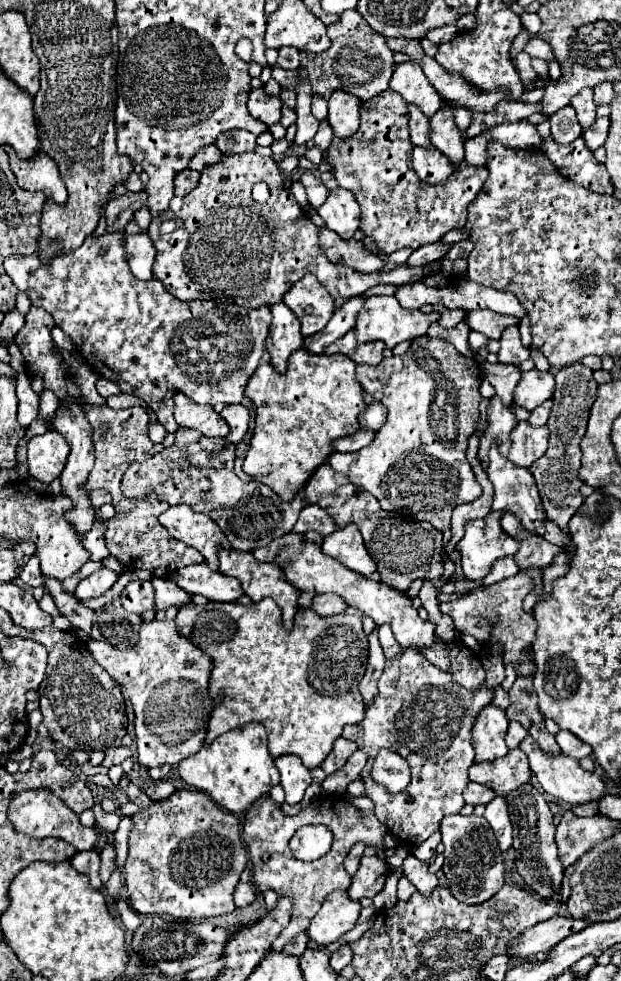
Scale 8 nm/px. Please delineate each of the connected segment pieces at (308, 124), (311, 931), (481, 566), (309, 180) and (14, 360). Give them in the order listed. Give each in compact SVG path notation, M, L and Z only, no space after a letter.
M299 81L299 85L295 87L295 93L297 93L297 105L295 105L297 135L295 135L295 143L305 145L307 141L311 141L315 137L319 121L311 115L311 87L305 85L303 81Z
M345 889L333 891L323 907L319 909L319 913L311 919L307 935L317 941L319 945L327 945L337 941L341 935L345 935L347 931L351 931L357 923L361 905L359 901L349 899Z
M501 511L489 513L465 525L465 537L457 543L457 549L461 551L461 567L467 579L483 579L497 559L515 557L519 551L517 539L501 531L501 517Z
M307 171L301 175L301 183L305 185L307 189L307 195L309 195L309 205L311 207L321 207L325 203L325 199L329 197L329 189L321 183L319 175Z
M15 340L12 341L12 343L8 346L8 351L11 356L10 365L11 367L16 370L17 373L22 373L25 370L25 362L23 355L21 354L21 351L19 349L19 346L17 343L15 343Z

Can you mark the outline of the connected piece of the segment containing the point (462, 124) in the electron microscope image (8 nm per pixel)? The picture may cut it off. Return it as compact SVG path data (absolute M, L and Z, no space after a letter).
M453 107L453 111L455 111L455 123L457 123L457 127L461 129L461 135L463 135L463 139L467 139L467 125L471 123L471 115L467 113L467 111L457 111L455 107Z

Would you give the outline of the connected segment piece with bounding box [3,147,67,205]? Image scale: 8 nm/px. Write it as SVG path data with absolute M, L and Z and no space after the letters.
M3 147L9 155L11 169L17 177L17 183L25 191L43 191L47 199L63 205L67 201L67 189L59 177L57 165L45 155L39 153L35 159L21 159L11 147Z

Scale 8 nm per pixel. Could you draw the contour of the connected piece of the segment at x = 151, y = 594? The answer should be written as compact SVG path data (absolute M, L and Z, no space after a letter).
M131 581L123 593L121 593L121 603L129 613L143 615L145 611L155 609L155 589L151 581Z

